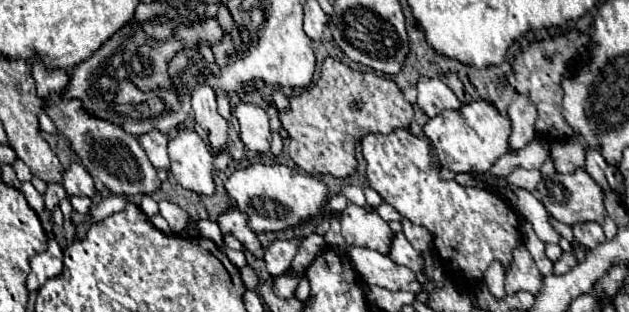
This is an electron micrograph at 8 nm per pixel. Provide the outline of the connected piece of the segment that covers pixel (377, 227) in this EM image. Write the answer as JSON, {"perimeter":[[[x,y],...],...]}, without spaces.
{"perimeter":[[[349,204],[341,214],[341,234],[349,246],[371,248],[381,254],[389,252],[393,232],[389,224],[373,210]]]}

